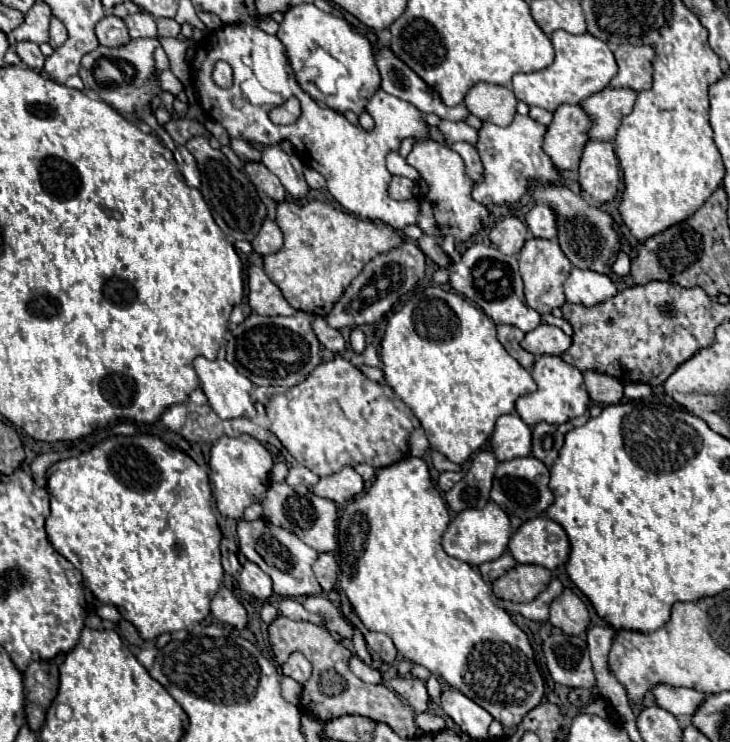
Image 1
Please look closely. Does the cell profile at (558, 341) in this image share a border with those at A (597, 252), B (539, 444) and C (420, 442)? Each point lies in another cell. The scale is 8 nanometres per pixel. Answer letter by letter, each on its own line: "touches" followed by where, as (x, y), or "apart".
A: apart
B: apart
C: apart

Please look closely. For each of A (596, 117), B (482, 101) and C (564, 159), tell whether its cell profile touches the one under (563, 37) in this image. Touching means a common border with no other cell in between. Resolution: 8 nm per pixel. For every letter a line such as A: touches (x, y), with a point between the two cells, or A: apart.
A: touches (593, 94)
B: touches (513, 93)
C: touches (566, 103)

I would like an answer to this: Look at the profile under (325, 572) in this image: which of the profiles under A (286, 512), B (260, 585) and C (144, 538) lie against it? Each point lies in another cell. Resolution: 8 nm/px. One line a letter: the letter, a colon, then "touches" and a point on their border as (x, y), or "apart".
A: touches (327, 551)
B: apart
C: apart

